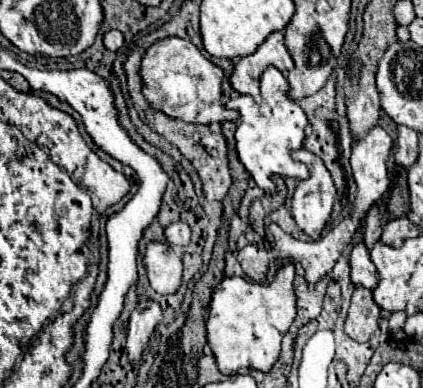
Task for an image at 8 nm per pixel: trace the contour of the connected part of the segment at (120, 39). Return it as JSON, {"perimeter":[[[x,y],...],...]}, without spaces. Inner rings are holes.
{"perimeter":[[[110,29],[110,31],[104,33],[104,45],[106,45],[106,49],[110,49],[110,51],[118,51],[118,49],[122,47],[122,43],[124,43],[124,35],[122,35],[120,31]]]}

